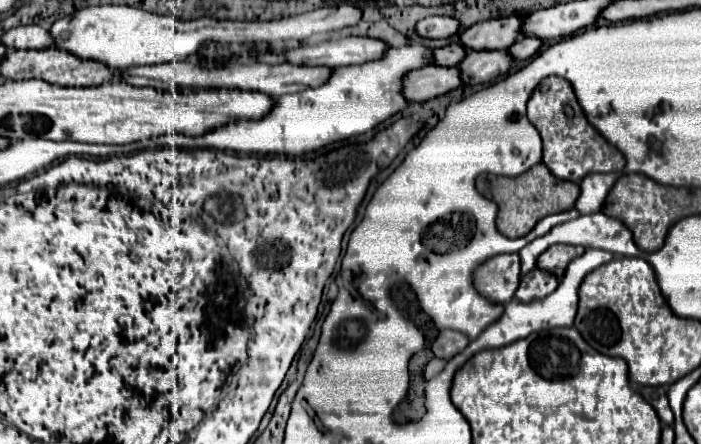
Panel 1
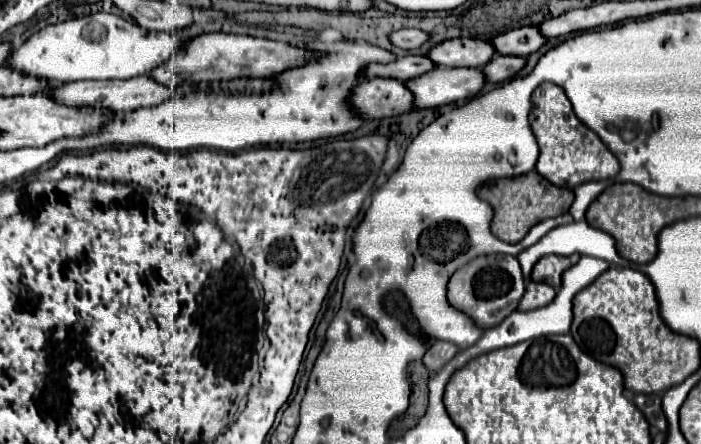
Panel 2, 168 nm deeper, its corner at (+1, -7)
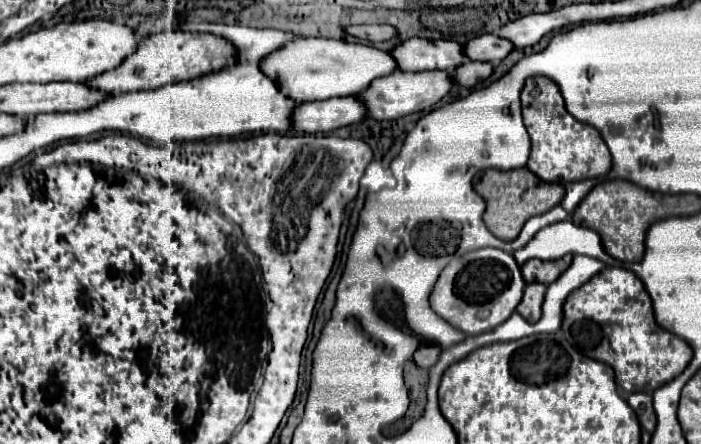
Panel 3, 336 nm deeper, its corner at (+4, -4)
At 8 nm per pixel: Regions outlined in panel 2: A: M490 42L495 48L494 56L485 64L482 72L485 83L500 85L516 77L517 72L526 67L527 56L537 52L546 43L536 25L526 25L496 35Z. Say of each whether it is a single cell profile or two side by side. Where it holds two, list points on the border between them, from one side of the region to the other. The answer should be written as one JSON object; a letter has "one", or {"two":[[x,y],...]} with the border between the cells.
{"A":{"two":[[496,53],[501,55],[517,55],[525,59]]}}

